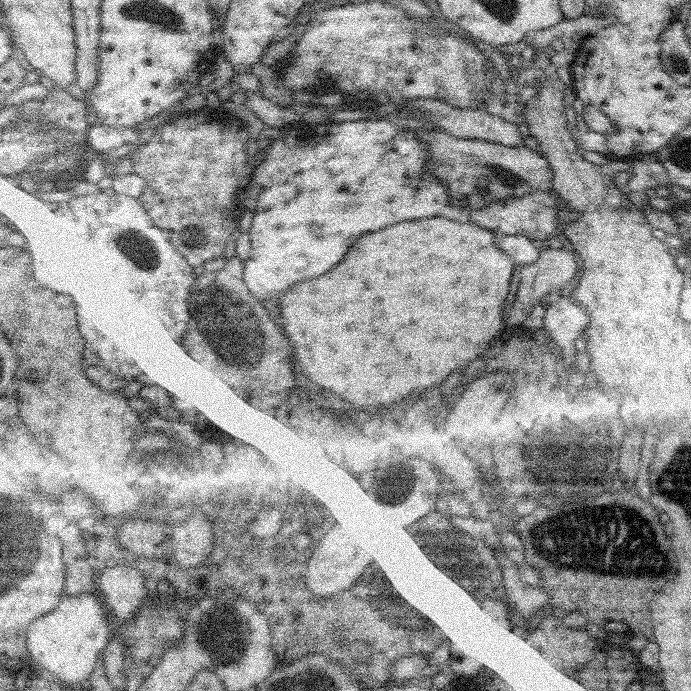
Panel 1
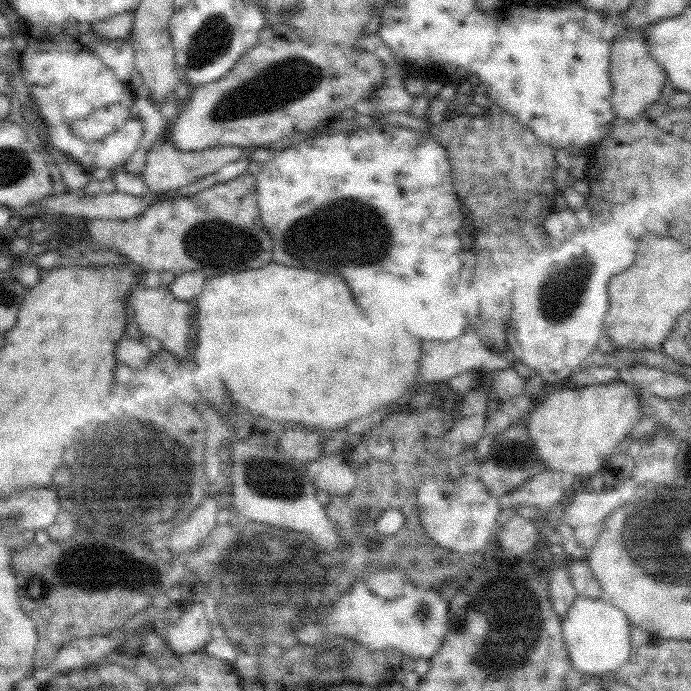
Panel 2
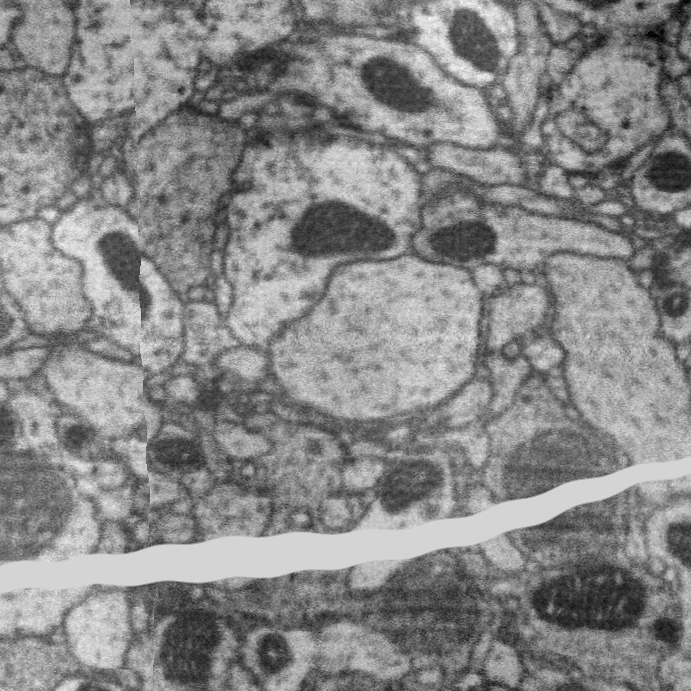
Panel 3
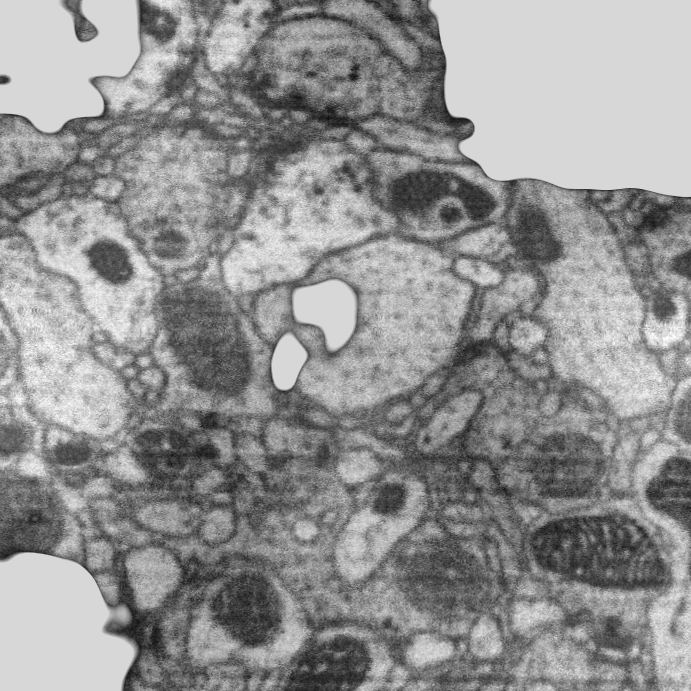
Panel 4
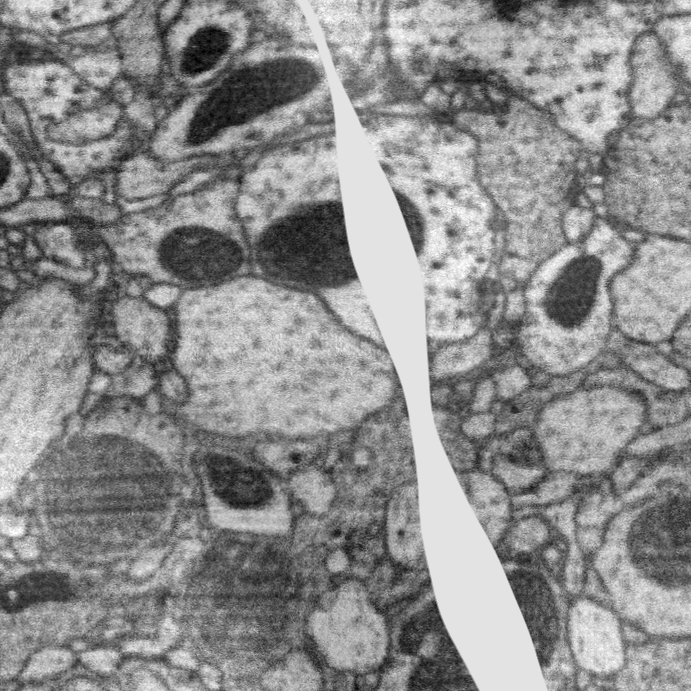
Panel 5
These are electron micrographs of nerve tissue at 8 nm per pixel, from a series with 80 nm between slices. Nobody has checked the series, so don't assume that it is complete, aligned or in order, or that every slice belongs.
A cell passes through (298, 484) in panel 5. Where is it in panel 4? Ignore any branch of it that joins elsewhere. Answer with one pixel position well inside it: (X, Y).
(355, 466)

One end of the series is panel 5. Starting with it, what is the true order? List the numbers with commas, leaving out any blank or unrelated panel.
5, 2, 3, 1, 4

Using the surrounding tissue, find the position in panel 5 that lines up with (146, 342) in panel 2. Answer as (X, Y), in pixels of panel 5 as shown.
(130, 347)

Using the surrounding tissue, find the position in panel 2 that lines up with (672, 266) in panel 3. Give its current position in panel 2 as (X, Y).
(10, 262)

